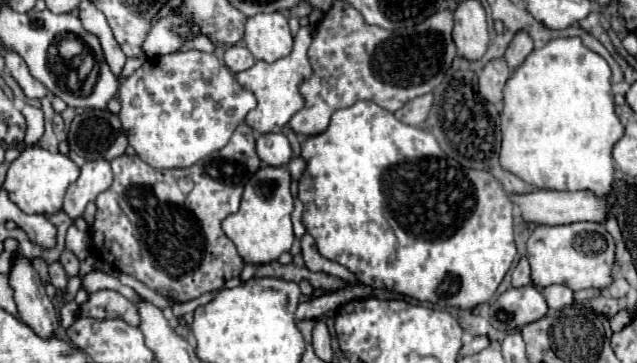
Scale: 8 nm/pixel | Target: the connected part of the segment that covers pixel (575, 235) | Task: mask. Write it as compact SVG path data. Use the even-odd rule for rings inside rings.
M601 221L571 223L571 225L537 225L527 241L527 261L531 265L531 279L537 287L553 283L577 289L603 291L611 285L611 269L615 265L615 241Z

